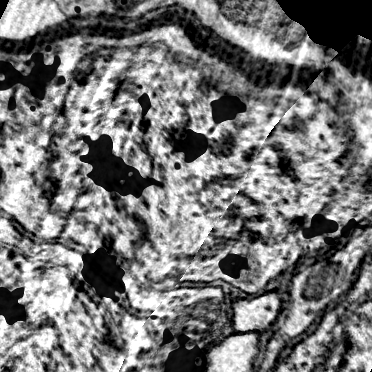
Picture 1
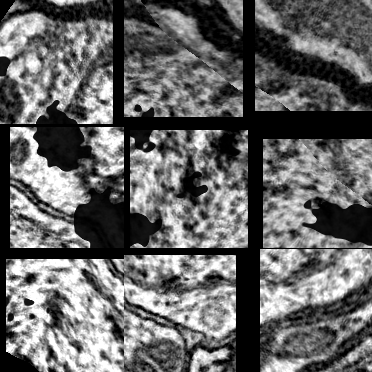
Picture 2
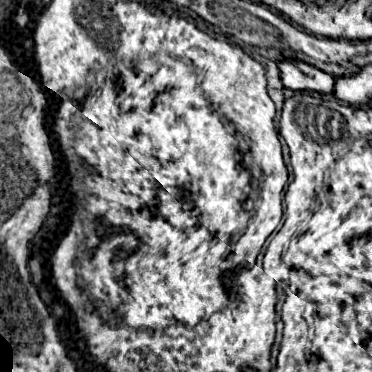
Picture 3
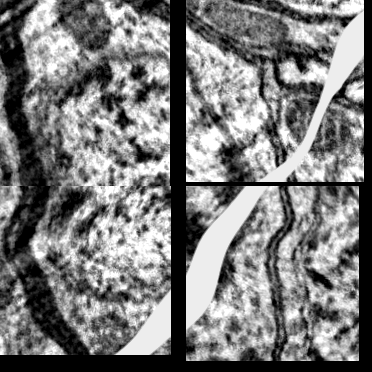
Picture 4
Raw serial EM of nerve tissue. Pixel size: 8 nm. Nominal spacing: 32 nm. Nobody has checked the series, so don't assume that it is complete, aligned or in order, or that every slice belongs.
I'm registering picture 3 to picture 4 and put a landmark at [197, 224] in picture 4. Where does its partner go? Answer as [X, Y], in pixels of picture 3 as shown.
[234, 260]

